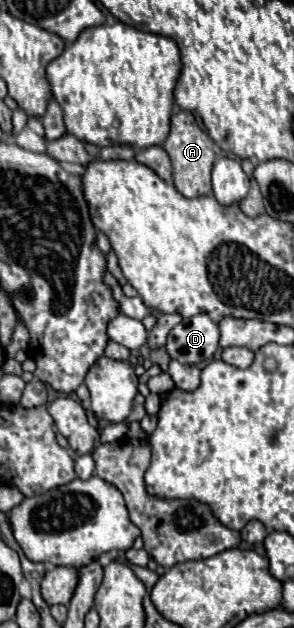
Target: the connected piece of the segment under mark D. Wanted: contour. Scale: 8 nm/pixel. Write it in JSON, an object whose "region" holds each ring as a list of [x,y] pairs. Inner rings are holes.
{"region":[[[199,313],[183,319],[167,337],[167,351],[173,359],[189,365],[205,363],[219,349],[219,325]]]}

